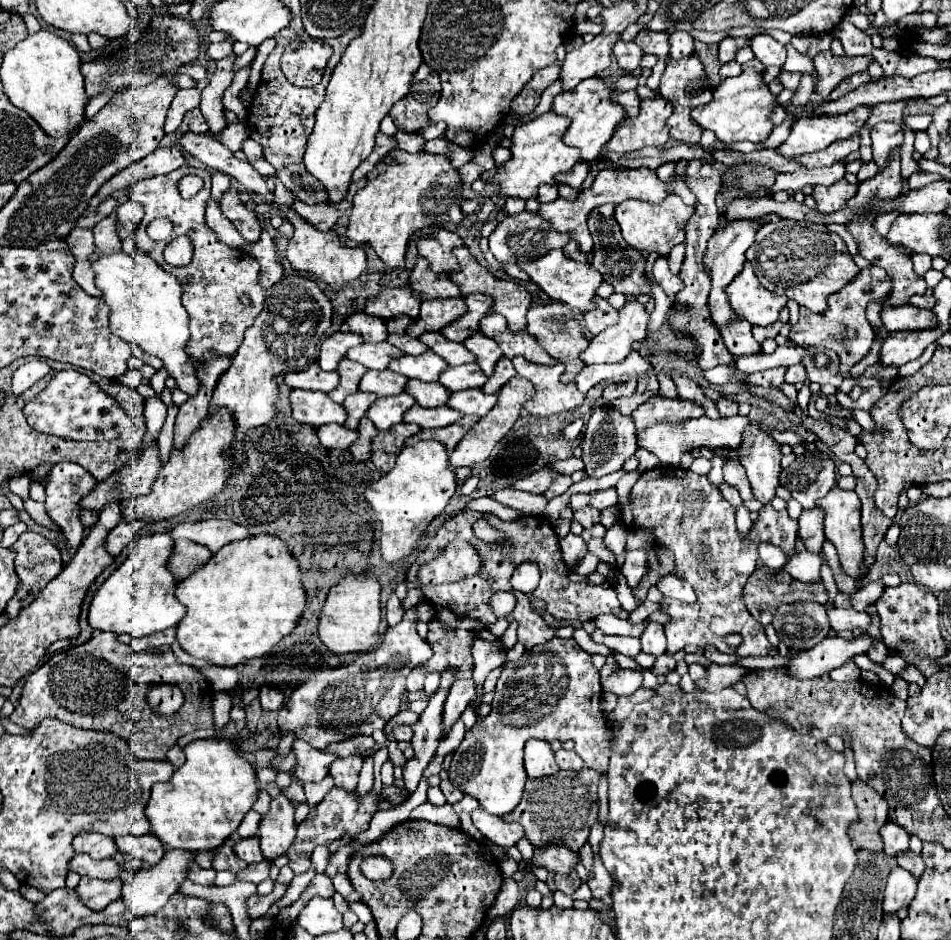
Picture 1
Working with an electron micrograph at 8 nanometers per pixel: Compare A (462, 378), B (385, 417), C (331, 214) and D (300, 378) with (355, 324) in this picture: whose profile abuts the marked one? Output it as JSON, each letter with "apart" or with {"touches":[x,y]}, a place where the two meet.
{"A":"apart","B":"apart","C":"apart","D":"apart"}

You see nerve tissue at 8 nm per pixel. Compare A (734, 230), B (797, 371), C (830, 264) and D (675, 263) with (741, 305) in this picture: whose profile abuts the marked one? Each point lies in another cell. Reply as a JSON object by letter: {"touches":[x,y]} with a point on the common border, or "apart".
{"A":{"touches":[727,293]},"B":"apart","C":{"touches":[762,282]},"D":"apart"}

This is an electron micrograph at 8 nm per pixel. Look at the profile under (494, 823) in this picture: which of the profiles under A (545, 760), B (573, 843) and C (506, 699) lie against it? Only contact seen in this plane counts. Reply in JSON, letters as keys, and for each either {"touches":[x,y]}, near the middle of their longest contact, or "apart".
{"A":"apart","B":{"touches":[516,823]},"C":{"touches":[490,813]}}

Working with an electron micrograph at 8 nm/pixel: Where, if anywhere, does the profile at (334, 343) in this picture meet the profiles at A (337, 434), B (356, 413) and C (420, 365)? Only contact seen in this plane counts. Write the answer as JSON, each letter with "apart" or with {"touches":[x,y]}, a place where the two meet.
{"A":"apart","B":"apart","C":"apart"}

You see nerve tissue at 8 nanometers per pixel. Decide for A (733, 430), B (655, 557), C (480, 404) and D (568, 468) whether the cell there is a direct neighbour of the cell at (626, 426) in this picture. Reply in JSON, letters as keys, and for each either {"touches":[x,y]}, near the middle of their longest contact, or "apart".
{"A":{"touches":[635,439]},"B":"apart","C":"apart","D":{"touches":[583,462]}}

